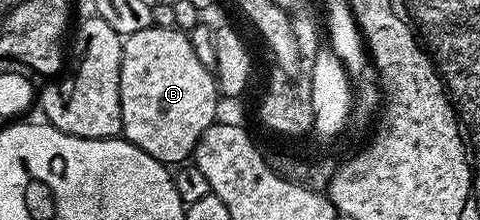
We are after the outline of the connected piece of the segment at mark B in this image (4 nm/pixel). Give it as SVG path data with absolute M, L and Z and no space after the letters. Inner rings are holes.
M156 25L123 39L120 103L123 137L165 164L184 164L196 153L202 135L215 123L218 83L198 60L185 31Z

